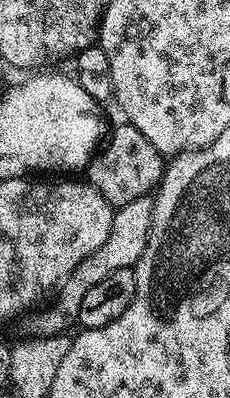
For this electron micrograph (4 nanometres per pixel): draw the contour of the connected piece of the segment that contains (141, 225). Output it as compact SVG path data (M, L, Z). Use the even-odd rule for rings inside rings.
M146 194L137 200L129 200L129 204L120 206L115 210L113 228L109 228L109 240L105 240L105 244L101 244L101 248L97 248L97 252L93 252L93 256L81 260L81 264L67 278L61 293L58 295L58 298L60 297L59 310L45 315L44 318L37 319L35 322L36 331L62 331L64 329L63 325L70 318L71 321L78 319L81 300L85 300L85 292L89 292L89 288L93 288L93 284L101 284L101 280L105 280L105 276L113 276L113 272L129 270L137 265L140 256L145 252L145 248L147 247L154 208L154 197L151 194Z

